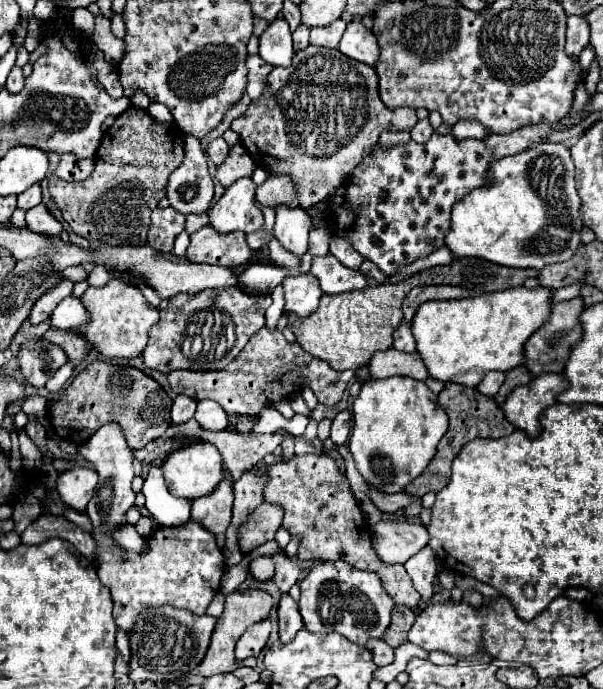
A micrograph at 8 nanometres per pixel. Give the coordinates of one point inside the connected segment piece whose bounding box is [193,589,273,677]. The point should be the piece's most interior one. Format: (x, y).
(243, 608)

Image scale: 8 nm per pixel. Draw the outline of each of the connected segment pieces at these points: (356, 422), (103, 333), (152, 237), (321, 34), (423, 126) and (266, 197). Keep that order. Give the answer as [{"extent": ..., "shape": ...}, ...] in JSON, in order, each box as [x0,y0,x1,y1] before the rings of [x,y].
[{"extent":[349,377,449,493],"shape":[[[387,377],[379,381],[363,383],[355,403],[353,403],[353,433],[349,439],[349,449],[353,461],[363,475],[363,479],[377,487],[381,493],[403,493],[405,487],[417,479],[437,453],[437,443],[447,433],[449,421],[443,407],[437,403],[437,395],[417,379],[409,377]]]},{"extent":[81,277,159,359],"shape":[[[113,277],[101,289],[89,287],[81,297],[81,303],[91,317],[81,329],[81,335],[91,343],[93,349],[103,351],[103,357],[111,359],[133,359],[143,353],[149,327],[159,319],[159,311],[145,303],[145,297],[137,291],[137,287]]]},{"extent":[148,206,185,251],"shape":[[[157,206],[155,211],[151,214],[151,223],[148,232],[148,245],[157,249],[157,251],[173,251],[173,241],[175,237],[185,229],[185,215],[181,215],[179,211],[175,211],[173,207],[163,207]]]},{"extent":[311,19,347,49],"shape":[[[337,19],[337,21],[333,21],[327,27],[311,29],[311,45],[327,47],[327,49],[337,49],[337,45],[341,41],[341,35],[345,33],[345,27],[347,27],[347,23],[343,19]]]},{"extent":[411,119,433,143],"shape":[[[423,119],[423,121],[417,121],[417,125],[411,129],[411,139],[417,141],[417,143],[425,143],[433,133],[433,127],[429,125],[429,119]]]},{"extent":[255,175,297,207],"shape":[[[271,175],[261,187],[257,187],[255,199],[259,205],[265,207],[279,207],[279,205],[287,205],[287,207],[297,207],[297,197],[293,195],[293,183],[289,183],[289,179],[281,179],[281,175]]]}]

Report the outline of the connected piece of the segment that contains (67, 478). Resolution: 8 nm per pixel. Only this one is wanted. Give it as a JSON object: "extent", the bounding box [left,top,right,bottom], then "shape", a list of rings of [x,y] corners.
{"extent":[57,467,97,513],"shape":[[[73,467],[59,475],[57,493],[67,507],[83,513],[89,499],[93,497],[95,485],[97,485],[97,473],[93,469]]]}

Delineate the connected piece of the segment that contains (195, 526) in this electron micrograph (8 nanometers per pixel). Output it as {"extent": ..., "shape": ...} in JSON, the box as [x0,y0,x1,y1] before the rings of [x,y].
{"extent":[97,521,225,633],"shape":[[[187,521],[179,527],[161,527],[151,539],[147,539],[145,553],[127,551],[127,561],[117,557],[99,557],[97,555],[97,575],[101,583],[111,591],[113,599],[113,617],[117,627],[129,633],[133,627],[133,619],[147,605],[163,605],[169,603],[177,609],[195,611],[195,615],[203,615],[215,593],[219,591],[221,577],[225,573],[225,557],[217,547],[215,535],[209,535],[199,523]]]}

